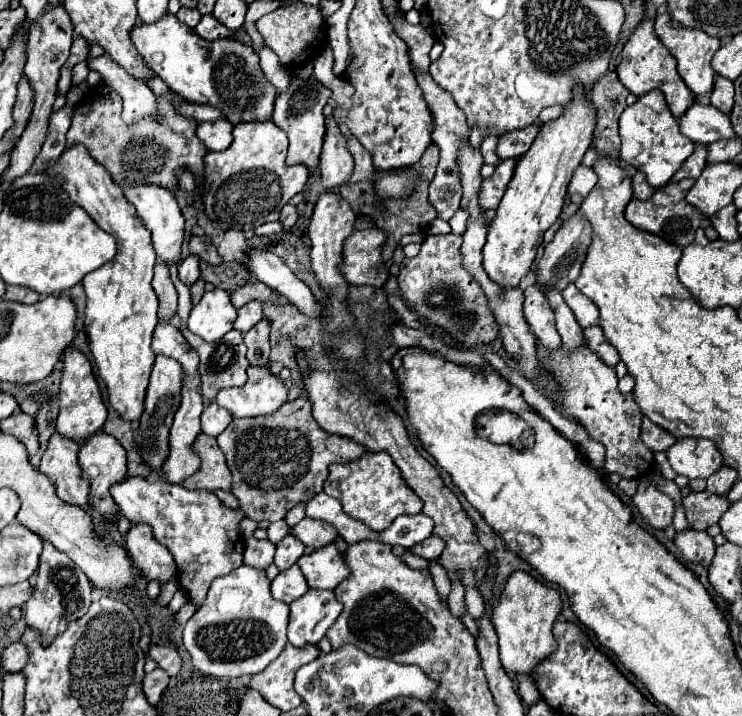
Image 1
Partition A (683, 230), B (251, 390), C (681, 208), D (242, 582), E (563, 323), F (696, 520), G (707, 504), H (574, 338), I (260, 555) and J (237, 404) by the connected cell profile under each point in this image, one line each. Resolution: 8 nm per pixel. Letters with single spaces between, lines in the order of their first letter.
A C
B J
D
E H
F G
I

